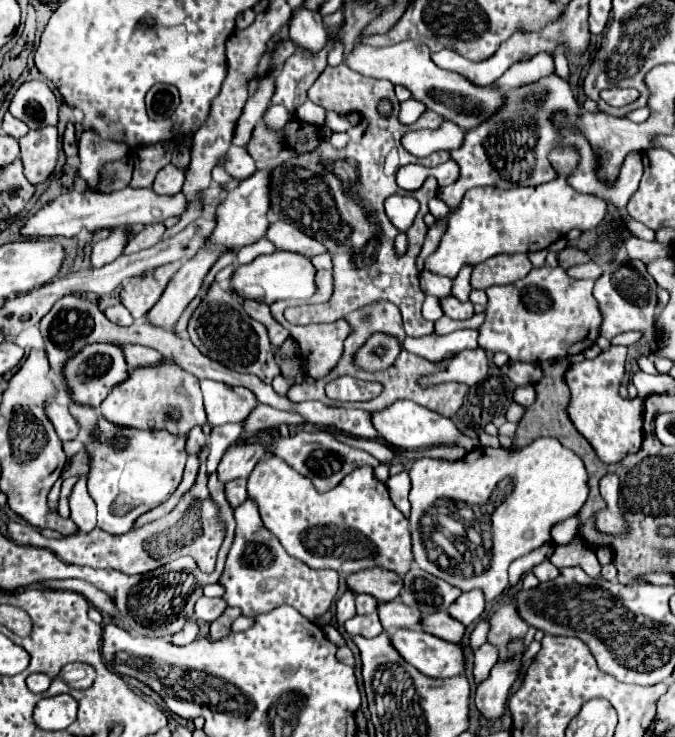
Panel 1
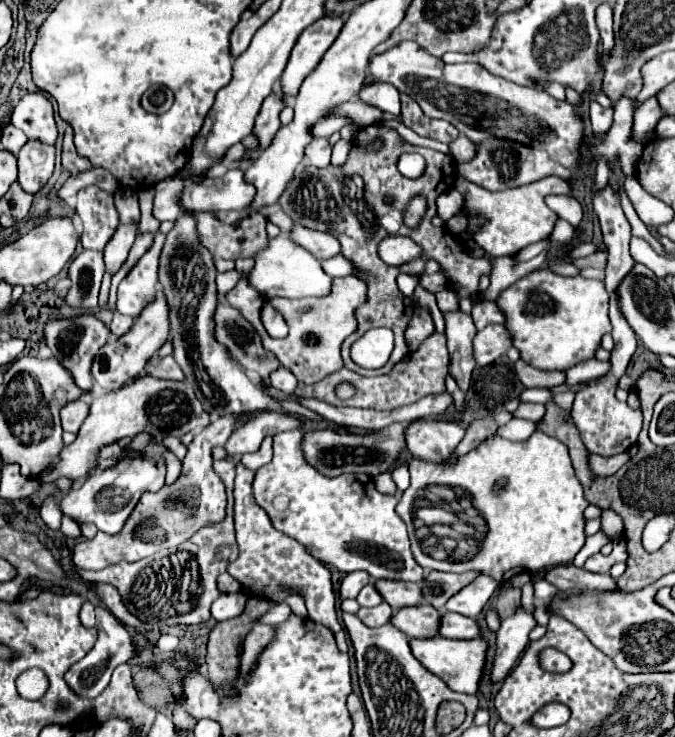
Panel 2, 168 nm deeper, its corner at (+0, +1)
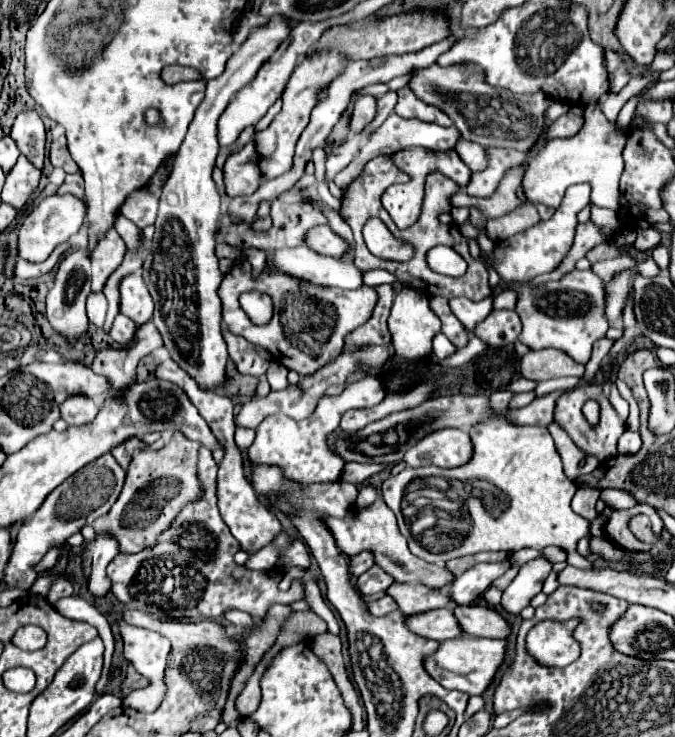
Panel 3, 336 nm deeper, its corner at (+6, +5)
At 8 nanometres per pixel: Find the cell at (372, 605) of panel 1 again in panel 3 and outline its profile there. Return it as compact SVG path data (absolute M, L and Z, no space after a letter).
M374 565L366 573L358 577L358 589L362 595L372 595L378 591L386 591L394 583L394 577L388 575L382 567Z

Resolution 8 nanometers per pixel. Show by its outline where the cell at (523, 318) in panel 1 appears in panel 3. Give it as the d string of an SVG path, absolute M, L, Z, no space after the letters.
M572 271L570 275L562 277L560 281L548 281L546 285L540 287L526 287L526 285L518 285L512 287L518 289L518 305L516 311L522 319L524 331L520 335L520 341L526 343L532 349L546 349L546 347L558 347L562 351L566 351L570 357L574 357L574 361L578 363L586 363L590 359L592 353L592 345L596 339L604 337L610 323L604 315L604 307L606 307L606 291L604 291L604 283L602 279L592 273L592 271Z

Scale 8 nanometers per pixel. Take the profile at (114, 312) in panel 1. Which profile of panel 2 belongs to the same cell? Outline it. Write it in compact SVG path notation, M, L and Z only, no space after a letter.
M116 311L114 317L112 317L112 323L110 323L110 331L112 331L112 335L120 337L132 327L132 323L134 323L134 319L130 315L122 315L122 313Z

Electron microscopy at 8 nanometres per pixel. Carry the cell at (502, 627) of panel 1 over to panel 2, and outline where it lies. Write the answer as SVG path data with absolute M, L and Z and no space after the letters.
M502 585L500 591L504 591L504 593L496 603L496 611L500 615L500 621L504 621L506 617L514 615L522 603L520 603L520 589L508 589L506 585Z

